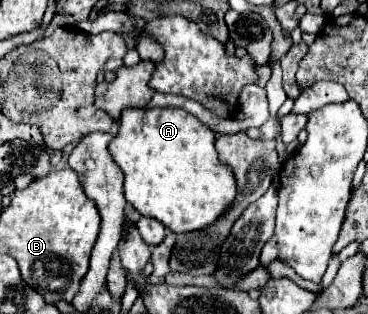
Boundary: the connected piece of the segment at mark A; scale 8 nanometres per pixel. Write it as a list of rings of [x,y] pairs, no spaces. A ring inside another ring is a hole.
[[[153,107],[153,109],[123,109],[119,117],[119,131],[109,143],[109,153],[113,161],[125,175],[125,199],[141,215],[137,229],[143,241],[151,247],[165,239],[165,227],[173,233],[189,233],[213,223],[235,199],[235,177],[227,165],[223,165],[215,151],[215,133],[205,127],[195,115],[177,107]]]

